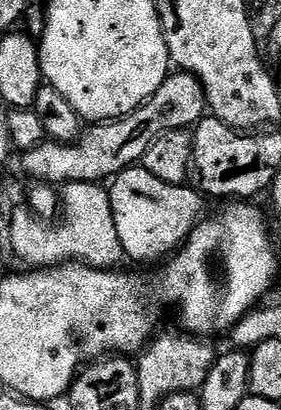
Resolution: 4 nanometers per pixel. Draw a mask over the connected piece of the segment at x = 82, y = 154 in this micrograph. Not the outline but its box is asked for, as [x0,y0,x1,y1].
[20,73,206,184]

